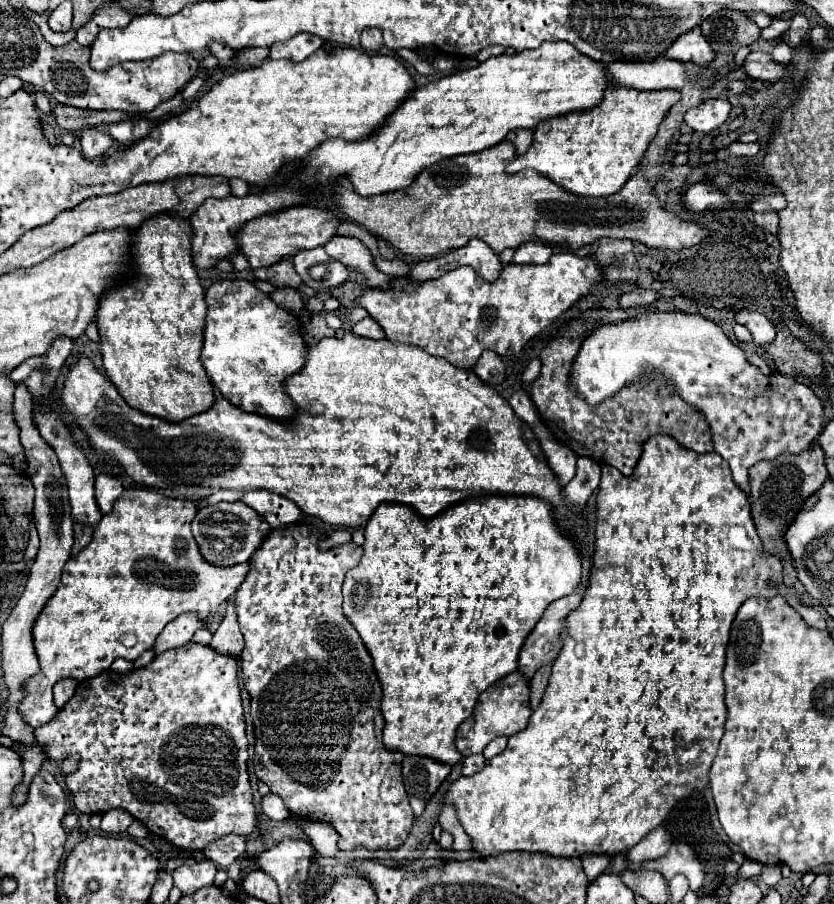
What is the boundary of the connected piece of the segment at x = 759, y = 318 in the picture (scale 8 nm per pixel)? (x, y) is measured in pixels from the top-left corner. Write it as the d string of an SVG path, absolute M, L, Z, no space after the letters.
M742 309L742 311L736 313L734 319L736 319L736 323L744 325L744 327L752 333L756 345L768 345L768 343L772 343L774 337L776 337L776 327L774 327L774 323L772 323L770 319L766 319L762 313Z

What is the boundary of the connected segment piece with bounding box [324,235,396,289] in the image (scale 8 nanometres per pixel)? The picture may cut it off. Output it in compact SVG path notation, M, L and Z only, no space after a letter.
M336 235L324 245L324 249L332 259L344 263L352 271L358 271L370 289L386 289L396 279L394 275L386 275L376 267L370 249L360 239Z

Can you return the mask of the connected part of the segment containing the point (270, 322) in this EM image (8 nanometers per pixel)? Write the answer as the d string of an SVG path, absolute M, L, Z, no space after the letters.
M216 281L206 289L206 325L204 325L204 339L202 339L202 353L200 361L216 385L216 389L232 403L242 407L244 411L288 419L294 415L294 403L282 391L282 381L286 375L292 375L304 365L304 351L306 343L300 335L300 321L280 309L268 295L256 289L250 281Z

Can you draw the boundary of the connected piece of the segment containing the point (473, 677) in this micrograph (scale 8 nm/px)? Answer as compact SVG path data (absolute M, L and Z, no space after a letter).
M486 495L480 499L470 499L456 503L442 511L440 515L434 515L434 519L422 519L412 507L402 507L400 503L380 503L376 513L368 519L364 527L364 555L358 567L350 569L344 579L344 615L354 623L356 631L360 633L364 645L368 647L376 673L382 681L382 715L386 719L384 727L384 743L388 749L402 751L406 755L428 755L440 763L456 765L462 755L456 751L454 737L458 725L472 715L472 709L476 705L478 695L488 689L498 679L506 677L508 673L516 671L518 667L518 651L526 639L526 635L534 629L538 619L542 617L544 609L564 597L570 595L582 577L582 565L580 565L580 549L576 545L576 539L566 535L554 515L554 505L540 497L524 497L524 495Z

